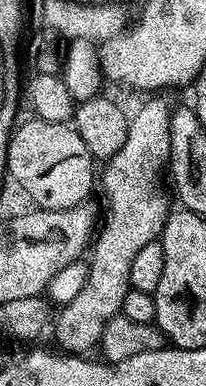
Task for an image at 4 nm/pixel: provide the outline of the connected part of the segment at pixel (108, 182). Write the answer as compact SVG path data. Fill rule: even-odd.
M154 94L136 112L129 117L126 140L122 148L118 150L105 163L102 174L102 186L106 196L106 212L102 226L98 228L88 258L88 272L86 283L82 286L78 295L74 296L70 303L59 309L56 320L56 330L62 336L63 349L69 353L88 352L99 343L102 332L105 331L109 320L120 313L122 301L126 298L126 292L131 289L129 284L131 265L145 244L150 244L159 239L164 230L165 220L170 213L170 205L160 189L157 188L155 177L161 168L169 163L171 152L171 120L174 115L173 108L164 98L165 95Z

